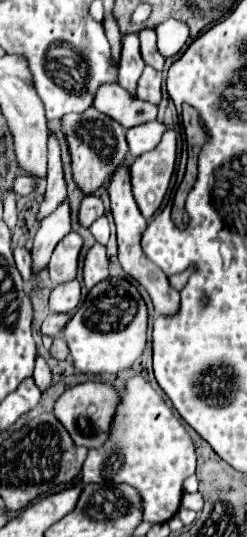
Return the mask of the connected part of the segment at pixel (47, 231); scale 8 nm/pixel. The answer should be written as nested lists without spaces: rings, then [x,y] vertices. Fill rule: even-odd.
[[[64,200],[44,222],[40,222],[40,230],[34,238],[32,246],[32,268],[44,268],[52,256],[54,246],[72,230],[72,218],[70,218],[70,204]]]

